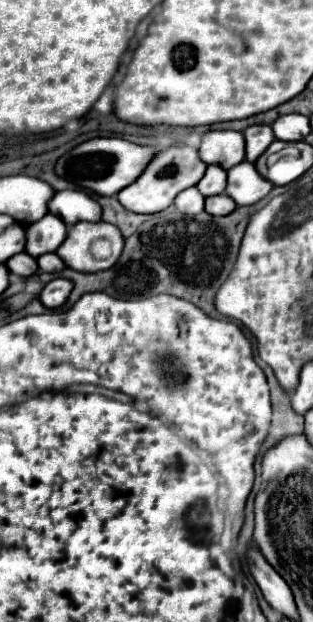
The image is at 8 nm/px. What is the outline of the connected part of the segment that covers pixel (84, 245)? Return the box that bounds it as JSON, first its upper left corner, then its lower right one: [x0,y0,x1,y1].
[56,221,124,273]

